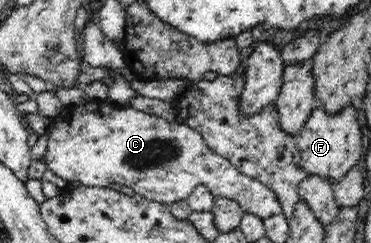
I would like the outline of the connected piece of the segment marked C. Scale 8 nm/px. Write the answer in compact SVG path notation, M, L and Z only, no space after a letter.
M98 99L98 109L92 109L92 113L88 111L88 107L84 107L84 109L74 109L72 115L70 109L50 127L50 133L46 133L45 143L47 144L45 153L47 169L70 183L79 181L84 186L107 187L118 184L128 192L164 205L187 200L196 188L203 185L213 197L226 197L228 200L236 201L244 213L252 213L262 221L282 211L272 189L239 173L233 163L212 150L195 129L178 121L169 123L164 118L145 113L131 105L116 107L116 103L108 99L104 105L104 100Z

